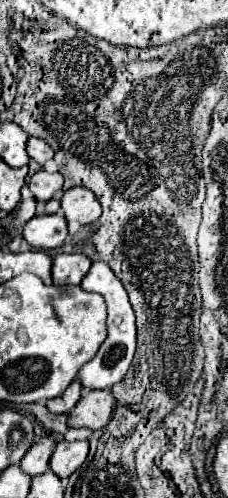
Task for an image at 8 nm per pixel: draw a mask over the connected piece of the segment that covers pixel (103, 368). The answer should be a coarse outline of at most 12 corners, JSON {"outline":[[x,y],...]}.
{"outline":[[94,262],[82,290],[108,306],[108,338],[82,366],[84,388],[112,390],[134,358],[136,322],[122,282]]}

